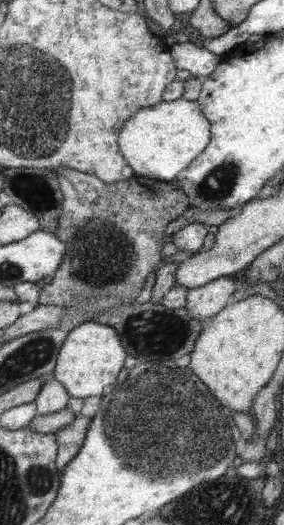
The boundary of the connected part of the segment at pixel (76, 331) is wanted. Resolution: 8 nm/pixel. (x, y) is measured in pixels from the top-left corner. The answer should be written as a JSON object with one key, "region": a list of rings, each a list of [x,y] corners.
{"region":[[[89,320],[76,326],[69,333],[64,345],[61,346],[57,367],[51,376],[62,384],[72,398],[100,396],[103,395],[106,386],[116,384],[120,370],[124,368],[124,358],[128,356],[126,352],[115,327]]]}

